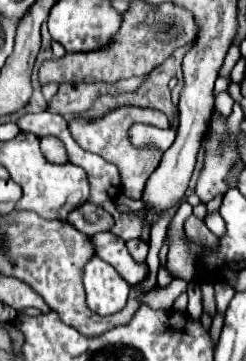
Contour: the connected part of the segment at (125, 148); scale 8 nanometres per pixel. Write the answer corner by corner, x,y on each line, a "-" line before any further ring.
119,107
119,109
111,111
111,113
107,113
105,117
93,119
93,121
87,121
83,117
75,117
75,119
69,121
69,129
71,129
75,141
83,149
87,149
91,153
97,153
105,161
117,165
119,175
121,175
121,189
129,199
141,199
143,185
147,183
149,175
159,167
161,161
157,161
157,153
153,149
137,149
137,147
133,147
133,143
127,137
127,131
129,131
129,127
133,123
147,123
147,125
153,125
153,127
159,127
159,129
169,127
169,119
161,111
141,107

